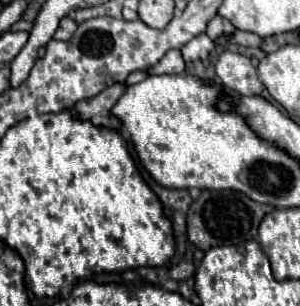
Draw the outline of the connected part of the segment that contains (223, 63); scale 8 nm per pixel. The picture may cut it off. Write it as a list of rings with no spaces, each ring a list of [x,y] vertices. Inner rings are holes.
[[[226,50],[220,54],[216,62],[216,78],[224,88],[234,90],[242,96],[258,96],[264,90],[250,58],[238,52]]]

